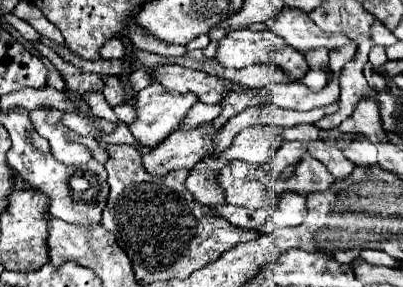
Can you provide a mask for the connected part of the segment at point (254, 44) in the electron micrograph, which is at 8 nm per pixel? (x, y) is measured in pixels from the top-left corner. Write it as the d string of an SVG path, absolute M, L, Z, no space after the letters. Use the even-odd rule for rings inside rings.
M238 29L228 33L220 43L218 43L218 51L216 51L216 61L222 63L224 67L248 67L254 63L272 63L280 69L284 69L288 75L292 75L294 79L302 79L308 71L308 63L304 59L302 53L294 51L290 45L284 43L284 39L278 39L278 35L274 35L272 31L250 31L250 29ZM222 45L222 51L220 51Z

